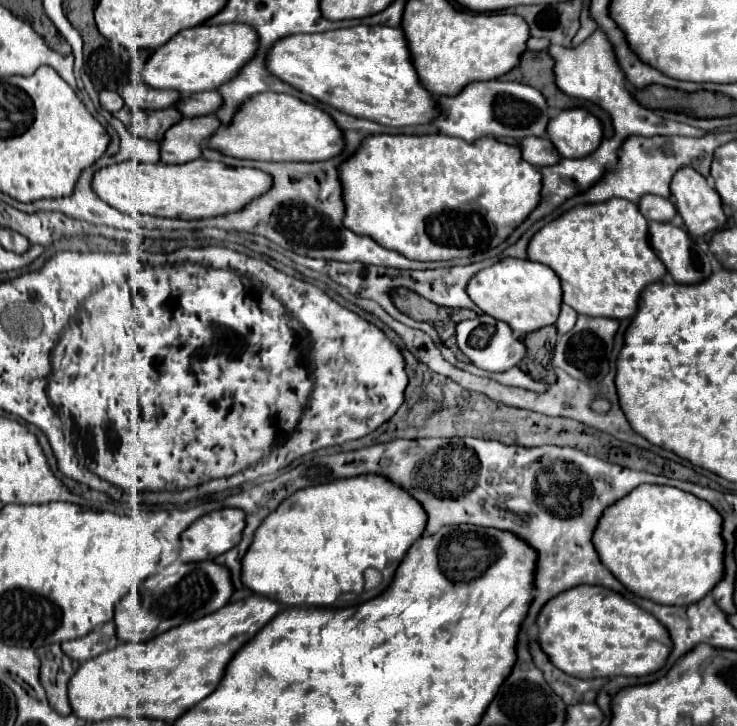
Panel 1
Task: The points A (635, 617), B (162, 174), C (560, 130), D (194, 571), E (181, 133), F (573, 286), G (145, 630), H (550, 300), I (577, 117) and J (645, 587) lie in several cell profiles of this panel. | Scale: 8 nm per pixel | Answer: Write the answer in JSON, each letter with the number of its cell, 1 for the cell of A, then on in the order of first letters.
{"A":1,"B":2,"C":3,"D":4,"E":5,"F":6,"G":4,"H":7,"I":3,"J":8}

